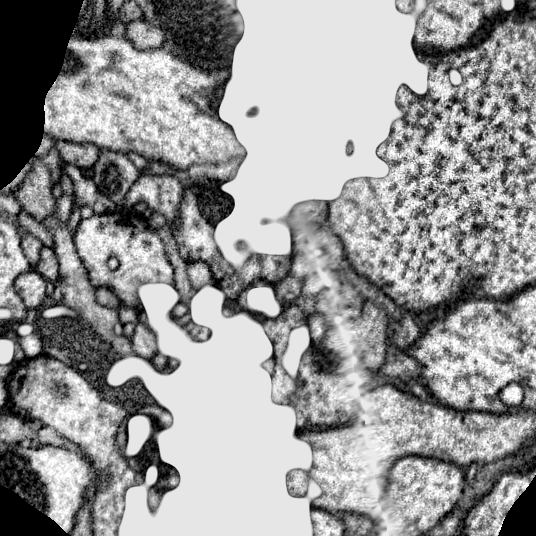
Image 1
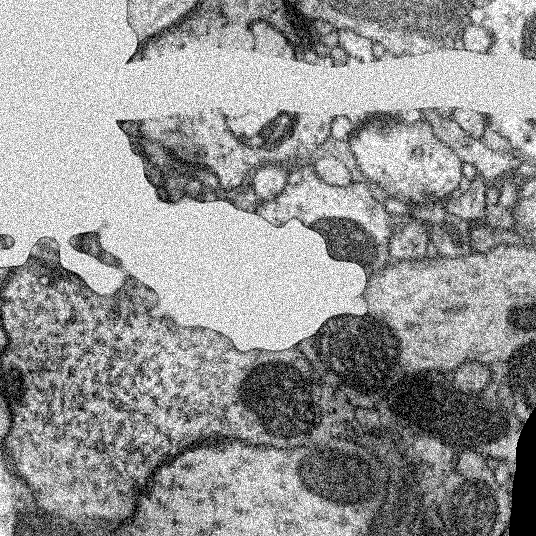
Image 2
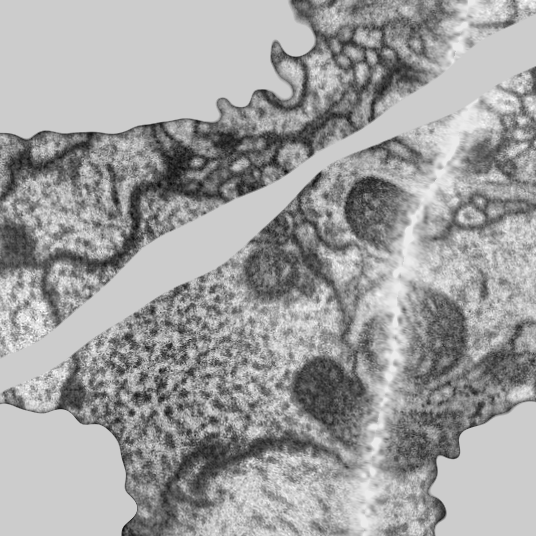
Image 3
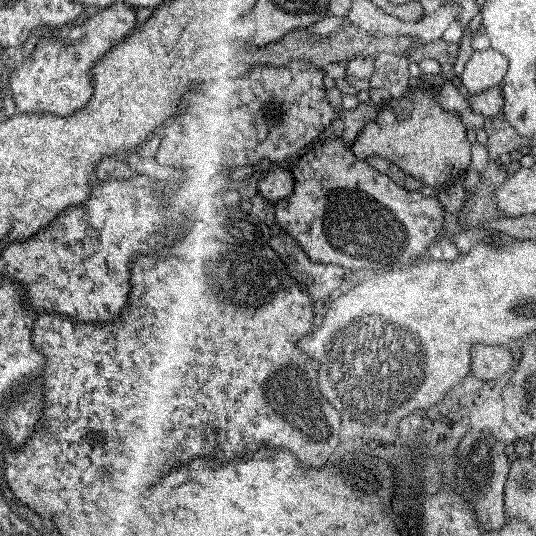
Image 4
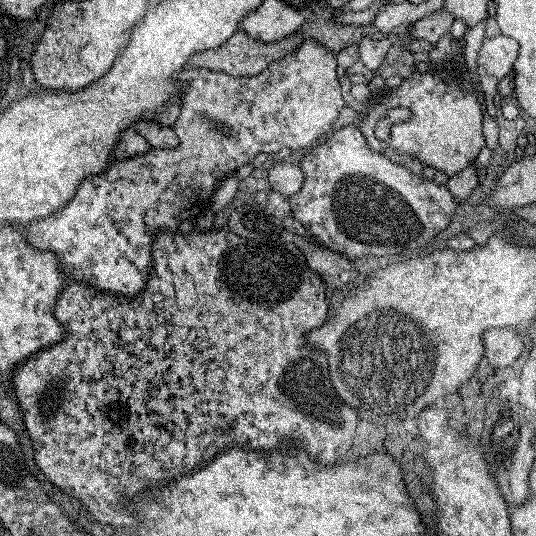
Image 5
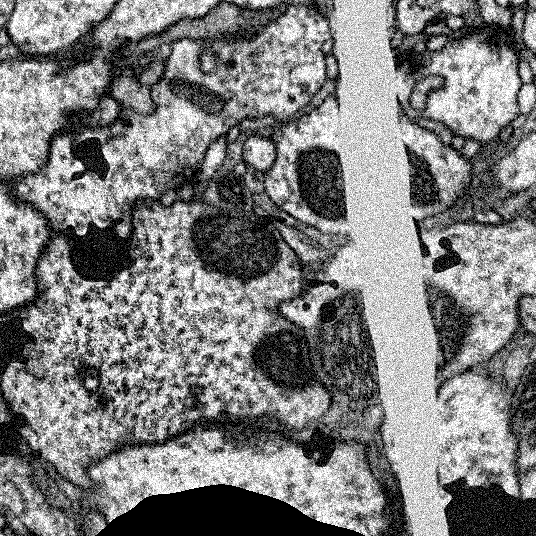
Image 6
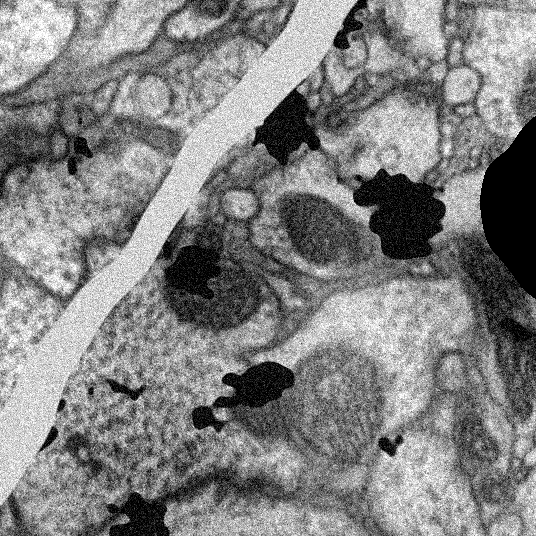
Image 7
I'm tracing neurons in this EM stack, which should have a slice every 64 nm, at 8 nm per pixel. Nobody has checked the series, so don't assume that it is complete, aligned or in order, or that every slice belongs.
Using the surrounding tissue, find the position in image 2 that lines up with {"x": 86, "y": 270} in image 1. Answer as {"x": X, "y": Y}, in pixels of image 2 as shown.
{"x": 439, "y": 136}

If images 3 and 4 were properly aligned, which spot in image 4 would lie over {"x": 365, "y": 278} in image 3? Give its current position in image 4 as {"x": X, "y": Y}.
{"x": 340, "y": 288}

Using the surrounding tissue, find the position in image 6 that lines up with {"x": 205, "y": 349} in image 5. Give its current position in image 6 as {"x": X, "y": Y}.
{"x": 180, "y": 317}

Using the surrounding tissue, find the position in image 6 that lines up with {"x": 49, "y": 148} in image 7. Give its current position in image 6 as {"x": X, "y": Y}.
{"x": 97, "y": 113}

